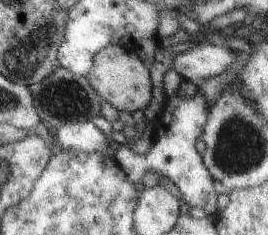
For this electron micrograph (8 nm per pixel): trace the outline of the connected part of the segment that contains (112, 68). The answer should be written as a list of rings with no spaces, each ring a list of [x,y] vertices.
[[[114,44],[102,47],[92,57],[92,67],[84,79],[94,93],[117,111],[142,111],[150,101],[150,75],[147,66],[140,61],[136,51],[120,48]]]

